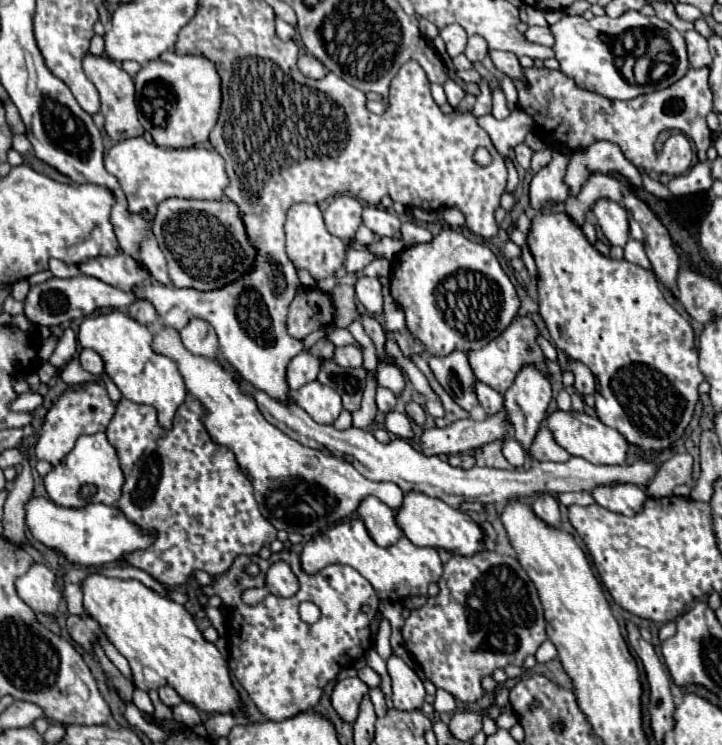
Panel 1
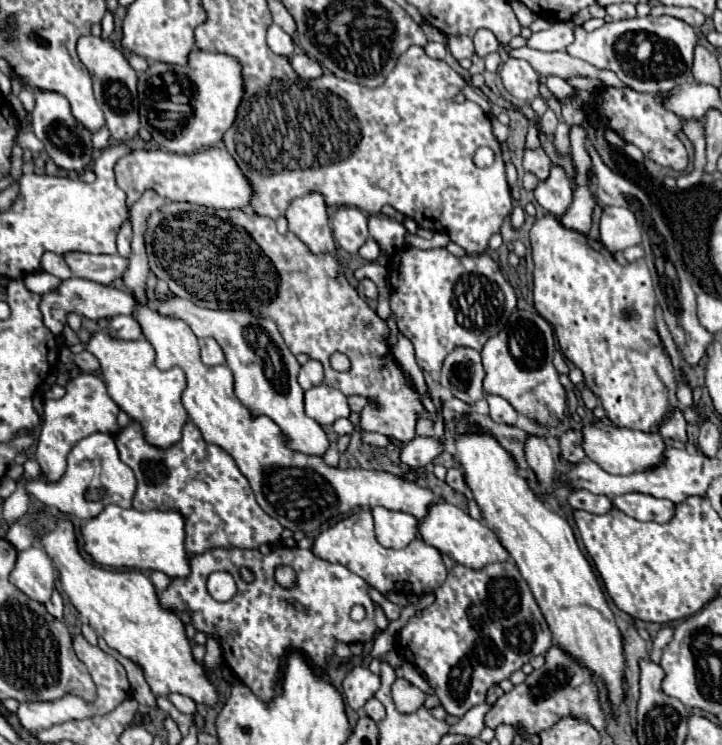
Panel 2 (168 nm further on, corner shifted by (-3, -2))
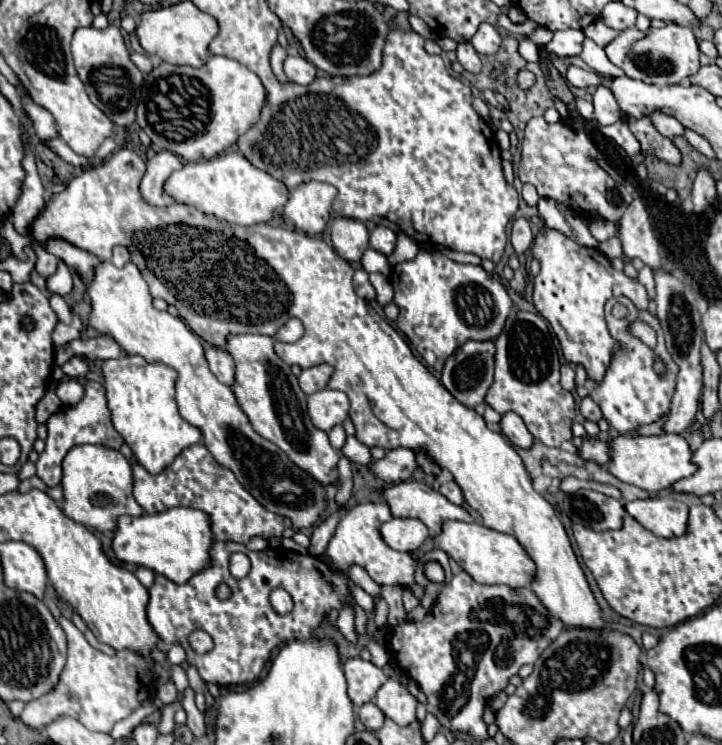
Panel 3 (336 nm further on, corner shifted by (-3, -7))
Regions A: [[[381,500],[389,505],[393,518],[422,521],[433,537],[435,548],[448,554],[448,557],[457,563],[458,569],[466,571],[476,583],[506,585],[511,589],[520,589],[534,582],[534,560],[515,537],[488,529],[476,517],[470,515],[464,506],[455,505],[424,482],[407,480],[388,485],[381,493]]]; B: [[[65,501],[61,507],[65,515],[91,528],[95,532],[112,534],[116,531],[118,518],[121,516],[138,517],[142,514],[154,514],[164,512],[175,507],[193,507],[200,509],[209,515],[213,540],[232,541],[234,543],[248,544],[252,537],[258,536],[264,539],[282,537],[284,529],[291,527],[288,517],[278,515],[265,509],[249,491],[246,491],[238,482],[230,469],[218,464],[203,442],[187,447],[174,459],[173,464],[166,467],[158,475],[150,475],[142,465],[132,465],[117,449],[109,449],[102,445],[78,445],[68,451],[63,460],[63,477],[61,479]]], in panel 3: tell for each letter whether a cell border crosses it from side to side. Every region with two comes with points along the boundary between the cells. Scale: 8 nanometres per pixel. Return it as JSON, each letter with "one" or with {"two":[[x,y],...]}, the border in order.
{"A":{"two":[[477,520],[473,522],[447,520],[442,525],[441,531],[432,536]]},"B":{"two":[[133,465],[132,493],[145,513]]}}

